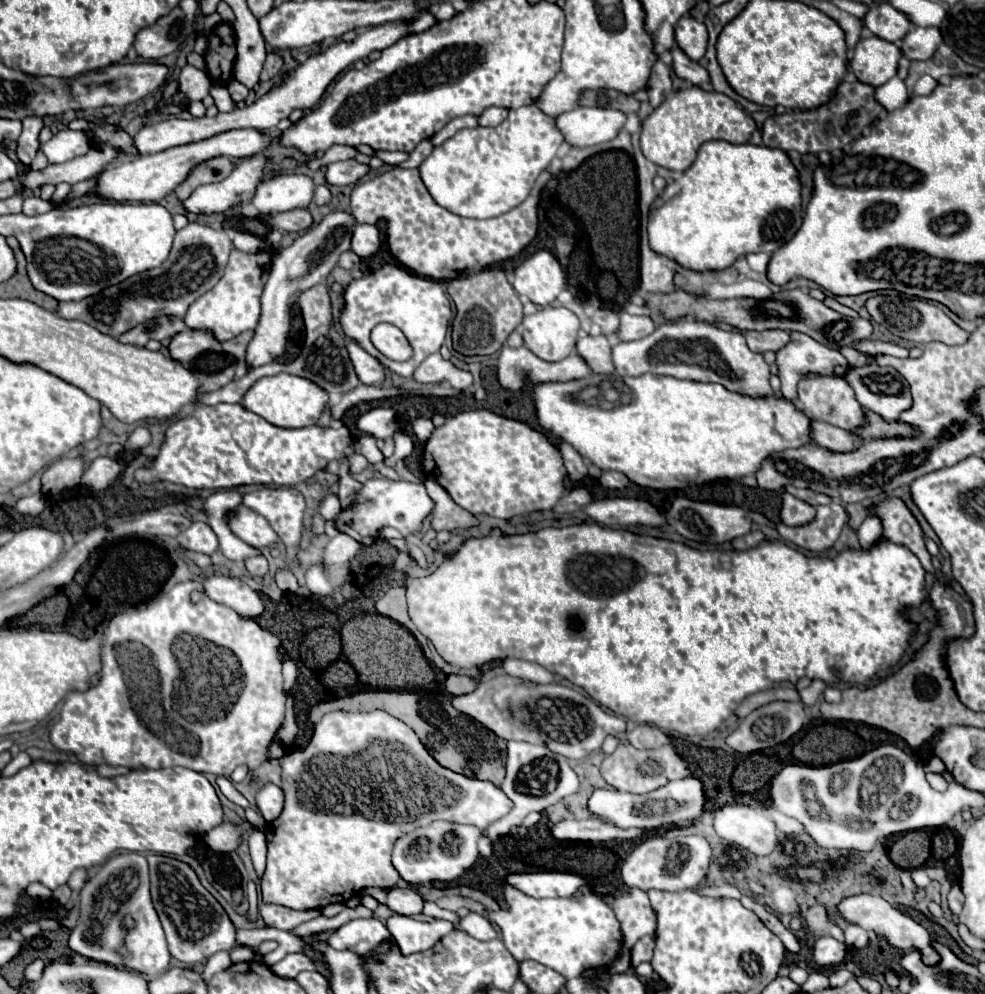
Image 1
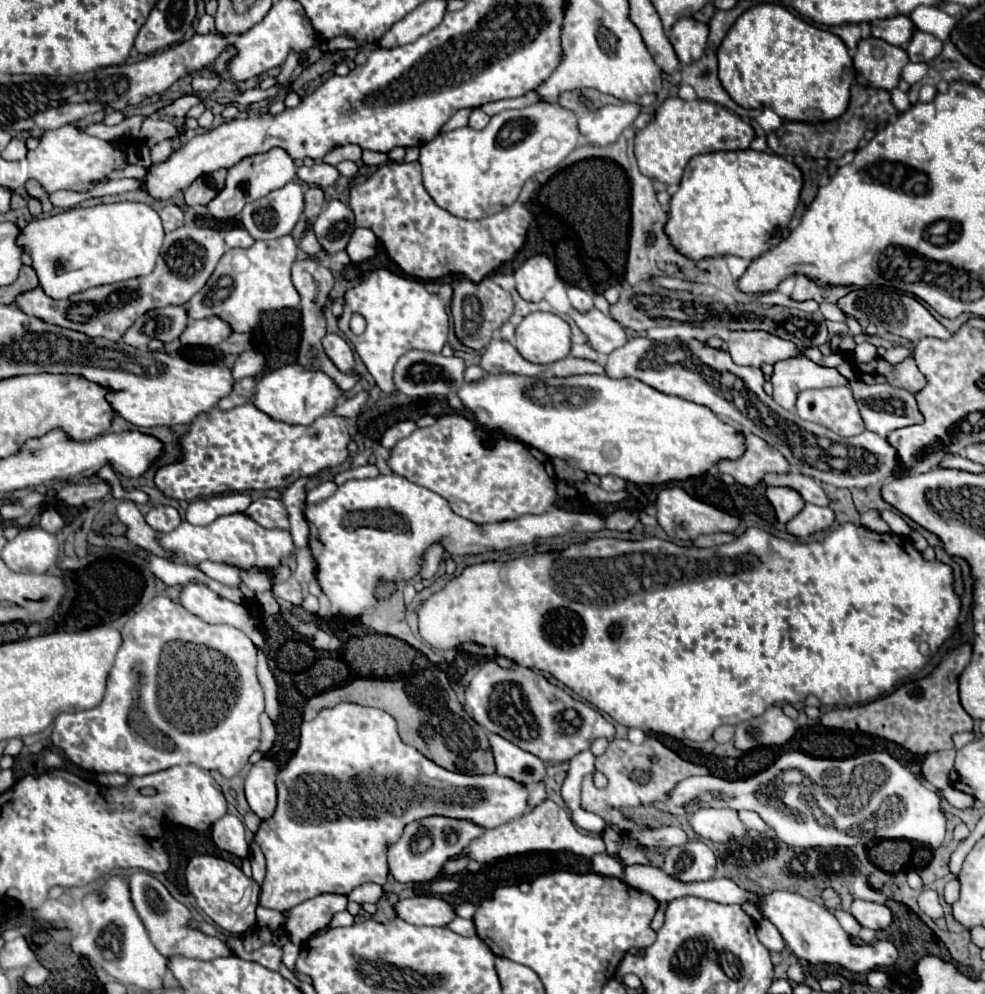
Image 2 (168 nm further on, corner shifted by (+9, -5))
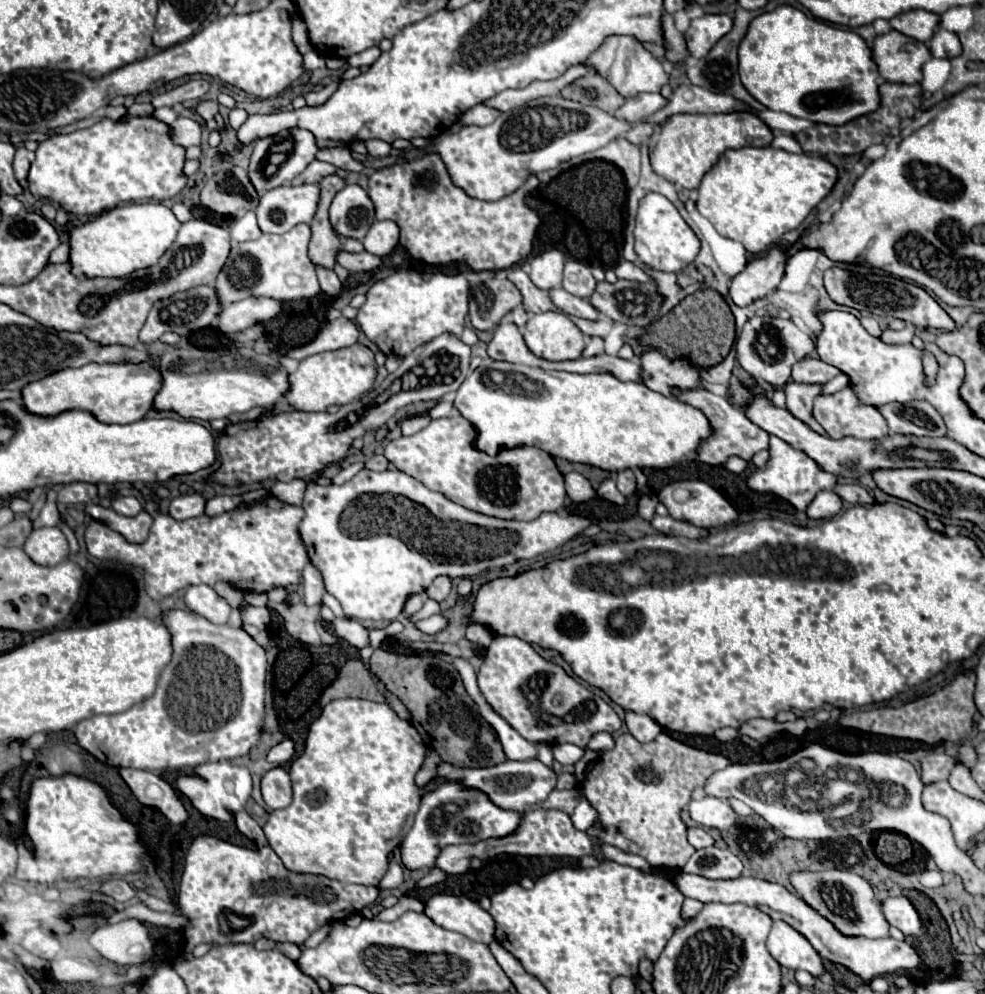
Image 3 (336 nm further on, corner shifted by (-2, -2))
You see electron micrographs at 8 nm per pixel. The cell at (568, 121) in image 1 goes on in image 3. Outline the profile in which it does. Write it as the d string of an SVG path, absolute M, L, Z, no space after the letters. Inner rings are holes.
M637 94L635 98L629 98L615 112L615 118L625 120L629 124L635 124L635 122L641 122L641 120L649 118L651 114L655 114L665 104L667 104L667 100L661 94Z

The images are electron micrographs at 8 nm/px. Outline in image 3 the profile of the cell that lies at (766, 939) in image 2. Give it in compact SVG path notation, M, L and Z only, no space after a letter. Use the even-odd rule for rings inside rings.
M783 920L773 922L773 928L767 938L767 948L771 956L785 968L801 968L817 978L821 978L821 974L825 972L821 956L813 950L813 946Z

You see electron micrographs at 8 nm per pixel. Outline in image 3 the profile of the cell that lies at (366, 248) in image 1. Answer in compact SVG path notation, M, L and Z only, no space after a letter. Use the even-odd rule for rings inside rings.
M383 220L383 222L373 222L367 236L363 238L363 246L373 256L385 256L395 248L397 240L399 240L397 224Z

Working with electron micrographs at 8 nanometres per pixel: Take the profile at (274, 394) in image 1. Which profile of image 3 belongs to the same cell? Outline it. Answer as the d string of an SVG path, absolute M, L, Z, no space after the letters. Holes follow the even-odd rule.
M353 346L335 352L323 352L301 360L299 368L289 374L289 390L285 400L299 412L327 412L329 406L349 404L351 400L361 398L375 380L375 360L373 352L367 346Z

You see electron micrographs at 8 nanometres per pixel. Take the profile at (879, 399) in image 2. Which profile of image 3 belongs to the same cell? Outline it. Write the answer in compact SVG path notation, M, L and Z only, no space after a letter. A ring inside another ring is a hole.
M911 400L911 402L889 402L879 406L879 412L883 414L883 418L887 420L887 426L891 432L897 434L915 434L915 436L945 436L947 426L941 418L941 414L925 400Z

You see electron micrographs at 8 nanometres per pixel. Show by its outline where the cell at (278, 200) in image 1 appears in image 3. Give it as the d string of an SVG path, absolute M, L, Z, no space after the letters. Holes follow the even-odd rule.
M319 184L279 186L265 192L255 208L261 232L283 234L297 224L311 224L319 202Z

